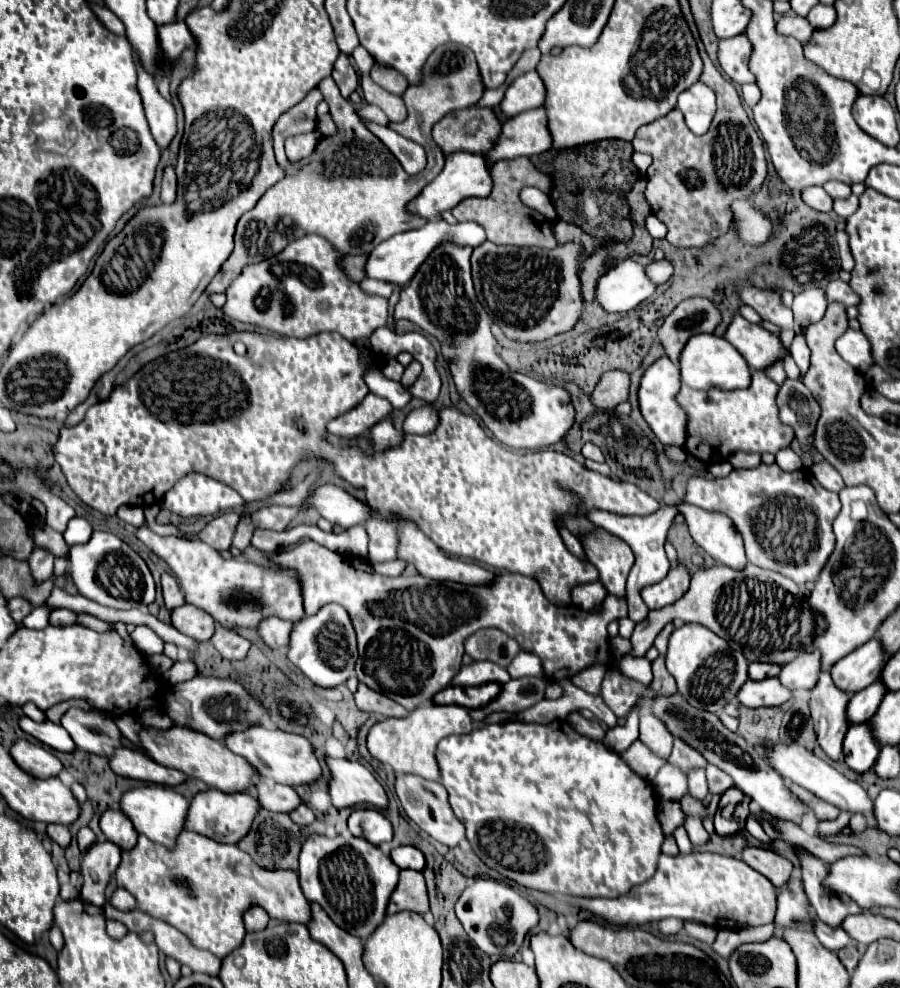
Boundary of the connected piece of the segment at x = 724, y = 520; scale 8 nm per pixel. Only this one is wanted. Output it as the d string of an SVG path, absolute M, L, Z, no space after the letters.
M676 504L678 512L686 518L694 542L704 548L716 562L730 568L744 568L746 554L742 536L736 532L732 520L718 512L706 512L692 504Z

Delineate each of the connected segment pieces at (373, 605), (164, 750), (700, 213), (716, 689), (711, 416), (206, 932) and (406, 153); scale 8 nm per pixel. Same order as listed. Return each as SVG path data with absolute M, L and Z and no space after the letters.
M602 528L584 534L580 542L590 558L590 564L594 564L600 572L608 572L608 595L598 613L586 612L573 604L552 604L544 596L540 584L532 576L524 574L502 572L496 574L496 580L486 586L436 582L420 574L390 578L374 572L366 558L332 552L314 540L304 540L290 552L280 550L272 560L276 566L298 570L306 614L316 614L324 604L330 602L336 602L348 610L358 634L358 680L368 688L392 698L408 712L428 704L436 692L450 686L452 678L462 666L462 644L468 636L480 628L500 628L502 632L508 632L508 636L512 636L522 650L532 652L542 660L546 680L562 680L560 684L564 686L564 696L560 700L540 702L532 710L528 708L516 714L518 720L564 720L572 710L588 708L598 720L606 722L608 726L616 726L616 716L608 710L608 706L602 704L600 696L584 694L584 690L578 690L570 680L564 678L570 678L592 664L604 664L606 668L610 666L612 650L606 632L610 620L606 620L604 615L611 622L627 617L626 581L634 564L634 554L624 540Z
M172 726L170 730L140 730L140 742L146 748L146 754L156 762L168 768L176 768L186 776L202 780L222 792L252 792L256 780L260 778L260 772L256 772L256 768L252 768L252 764L248 764L244 756L228 752L228 748L224 748L224 742L212 740L192 728Z
M700 50L700 56L704 60L700 80L716 92L718 100L710 130L704 136L692 134L684 124L682 114L672 110L652 124L644 124L632 140L636 152L648 152L654 158L646 172L646 200L652 206L652 212L668 226L666 240L678 248L704 246L720 234L726 234L732 224L730 204L736 198L750 196L766 178L762 140L742 108L736 88L716 70L704 50Z
M684 624L682 628L676 628L672 632L668 652L666 652L666 668L676 678L678 692L692 706L704 708L710 712L720 712L726 702L734 700L740 686L748 680L746 660L742 656L740 660L736 660L728 648L730 646L726 640L722 640L712 630L700 624Z
M752 372L752 384L744 390L708 390L698 392L688 386L682 386L676 402L686 412L686 444L684 450L698 458L700 462L720 462L728 460L734 452L772 452L776 454L782 448L790 448L794 440L792 428L780 422L778 406L774 402L778 384L772 382L764 372Z
M182 832L174 850L140 836L132 850L122 850L116 882L136 898L140 912L178 928L194 944L206 944L206 950L220 960L242 944L242 914L252 904L266 908L272 919L310 922L310 902L302 896L296 872L268 872L258 868L238 846L220 844L196 832Z
M360 118L362 124L374 132L384 146L398 158L398 162L402 164L402 168L410 175L416 175L416 170L424 170L426 168L426 152L420 144L400 136L398 132L390 130L388 126L378 126L374 122L370 122L368 118Z

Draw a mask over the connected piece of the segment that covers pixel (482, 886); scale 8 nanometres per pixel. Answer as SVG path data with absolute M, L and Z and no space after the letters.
M476 878L468 884L456 902L456 916L462 922L470 940L486 954L494 956L514 956L528 930L538 924L538 910L526 898L522 898L514 888L500 884L496 880Z

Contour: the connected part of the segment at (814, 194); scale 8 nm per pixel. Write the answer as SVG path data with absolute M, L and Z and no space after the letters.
M822 186L806 188L806 192L802 192L802 200L806 204L810 204L816 212L830 212L832 210L832 198L824 192Z

